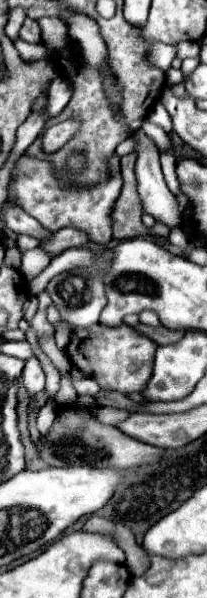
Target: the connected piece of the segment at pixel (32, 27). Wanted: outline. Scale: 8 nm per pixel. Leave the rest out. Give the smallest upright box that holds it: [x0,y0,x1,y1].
[19,18,41,42]

